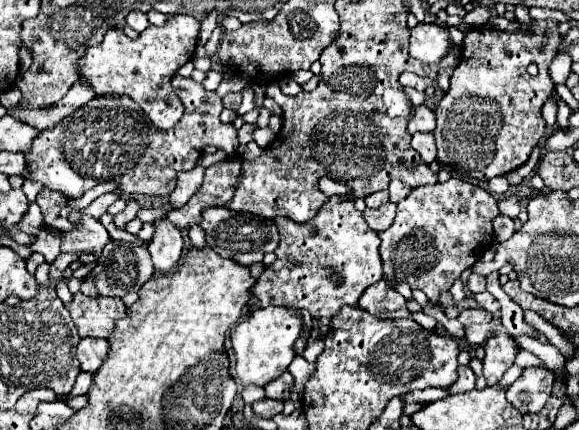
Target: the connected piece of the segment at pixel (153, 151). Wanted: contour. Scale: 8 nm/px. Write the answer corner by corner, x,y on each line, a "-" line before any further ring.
180,74
172,78
172,86
186,106
182,120
172,130
154,128
142,108
128,96
96,96
92,104
78,108
72,116
44,130
40,138
34,140
32,152
24,154
32,168
30,178
68,198
80,198
94,188
94,184
102,182
102,178
116,180
122,194
168,196
176,186
176,174
180,170
192,170
206,146
216,146
226,154
234,154
238,148
236,128
234,124
220,122
220,112
224,108
222,98

